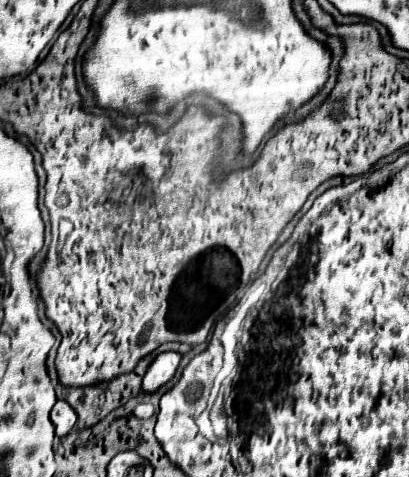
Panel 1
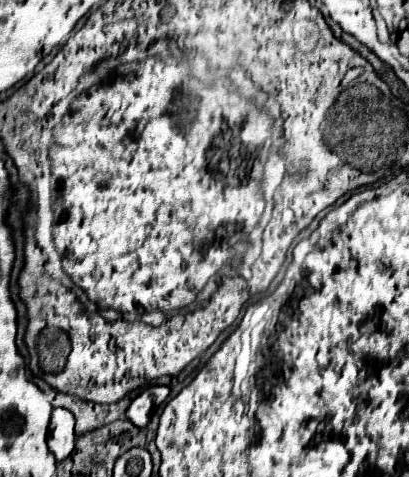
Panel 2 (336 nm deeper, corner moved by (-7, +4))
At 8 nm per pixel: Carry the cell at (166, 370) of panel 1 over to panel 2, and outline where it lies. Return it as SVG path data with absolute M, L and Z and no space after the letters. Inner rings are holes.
M163 384L145 388L137 398L133 398L131 406L127 408L127 418L135 426L145 426L151 418L151 412L169 396L169 392L171 392L171 388L163 386Z

